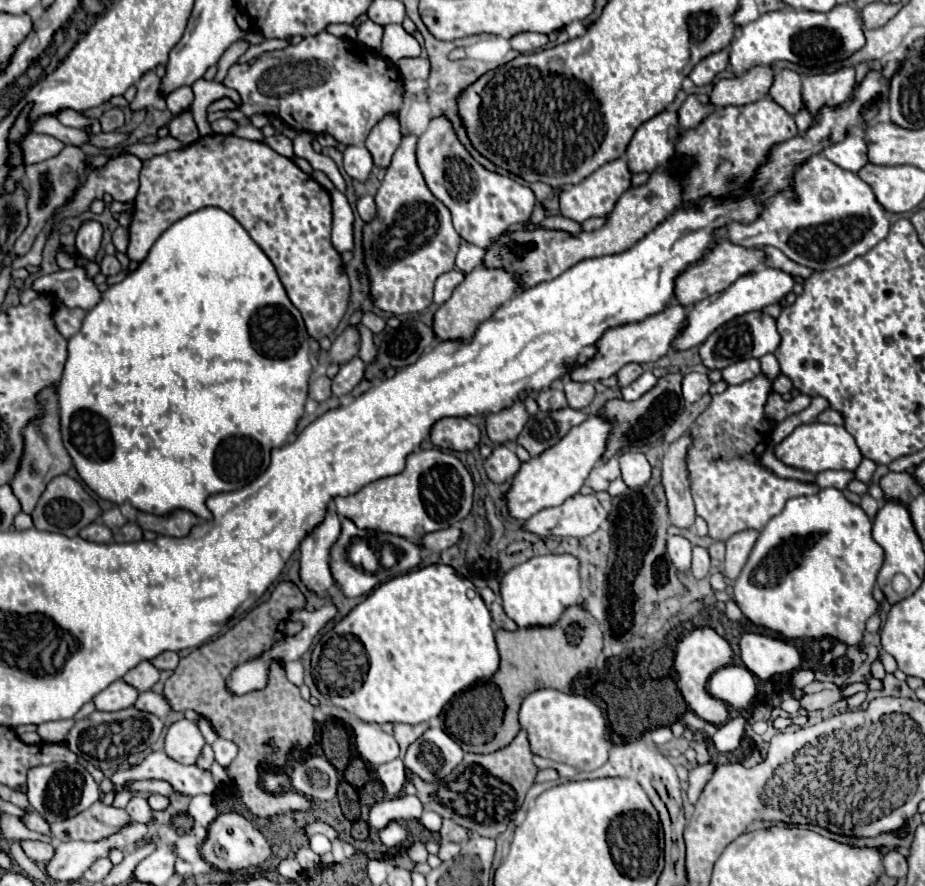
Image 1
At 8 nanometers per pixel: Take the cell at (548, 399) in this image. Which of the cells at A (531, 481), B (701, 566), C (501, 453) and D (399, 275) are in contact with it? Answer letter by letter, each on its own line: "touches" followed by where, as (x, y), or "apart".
A: apart
B: apart
C: apart
D: apart

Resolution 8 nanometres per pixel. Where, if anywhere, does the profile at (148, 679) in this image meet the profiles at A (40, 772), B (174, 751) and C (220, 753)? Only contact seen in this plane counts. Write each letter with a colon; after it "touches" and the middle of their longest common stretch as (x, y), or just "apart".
A: apart
B: apart
C: apart

